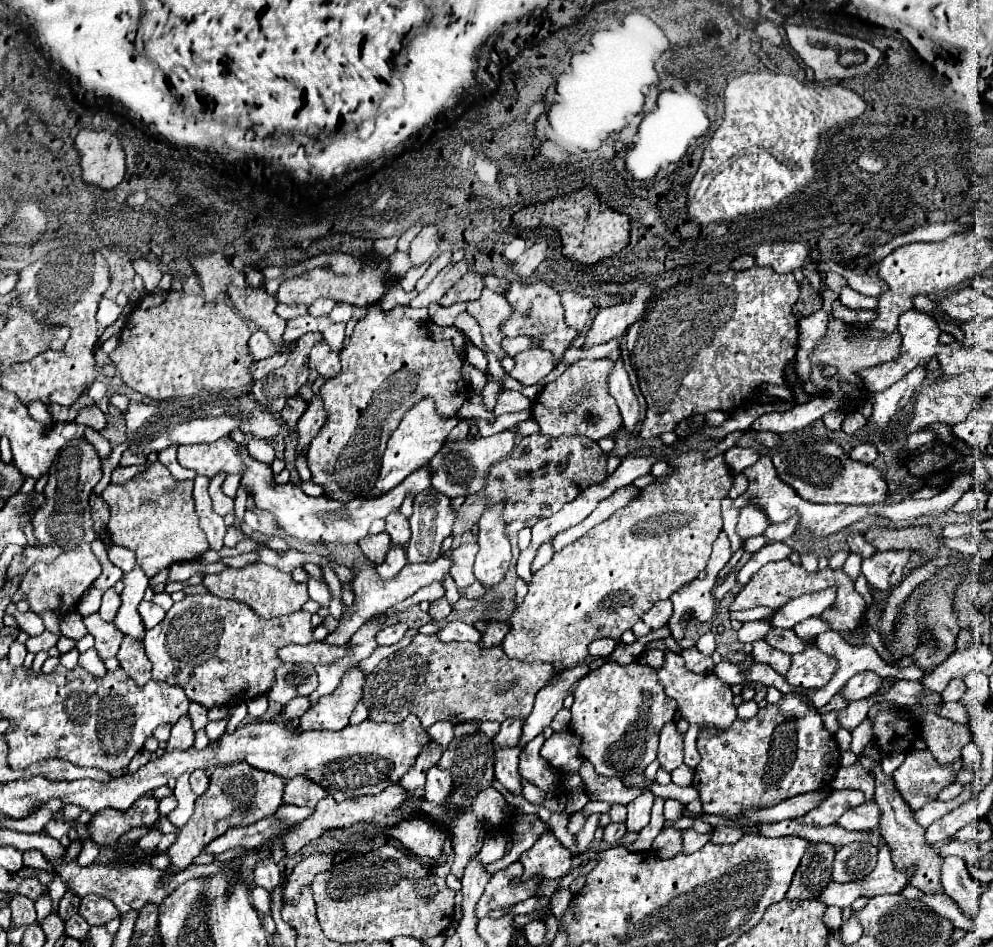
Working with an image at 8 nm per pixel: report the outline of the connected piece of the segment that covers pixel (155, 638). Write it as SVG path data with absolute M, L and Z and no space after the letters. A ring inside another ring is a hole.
M195 594L185 596L181 602L175 602L167 612L165 620L155 628L145 632L145 652L153 662L153 678L165 680L169 684L181 686L191 702L199 702L207 708L213 706L235 706L239 702L247 702L265 694L275 683L275 668L283 665L277 658L277 650L287 644L309 644L313 642L313 626L311 614L307 610L299 610L279 618L259 618L247 604L237 600L217 598L215 594Z

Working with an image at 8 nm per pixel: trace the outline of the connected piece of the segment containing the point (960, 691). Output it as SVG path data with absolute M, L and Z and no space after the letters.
M953 678L953 682L949 682L949 686L945 688L945 692L941 694L943 696L943 702L955 702L955 700L961 700L963 694L965 694L965 682L963 678Z

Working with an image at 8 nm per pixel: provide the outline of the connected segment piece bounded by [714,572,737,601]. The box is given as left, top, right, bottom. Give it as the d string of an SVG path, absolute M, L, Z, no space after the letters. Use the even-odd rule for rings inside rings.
M729 572L725 580L717 586L714 592L717 601L722 600L724 596L731 591L731 588L735 586L735 578L737 578L737 572Z

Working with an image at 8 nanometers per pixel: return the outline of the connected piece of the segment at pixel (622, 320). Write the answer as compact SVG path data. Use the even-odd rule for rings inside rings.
M641 286L637 294L631 296L629 302L621 302L615 306L609 306L605 310L599 310L595 316L583 346L603 344L613 338L621 338L623 332L645 312L645 304L651 300L655 288L653 286Z

